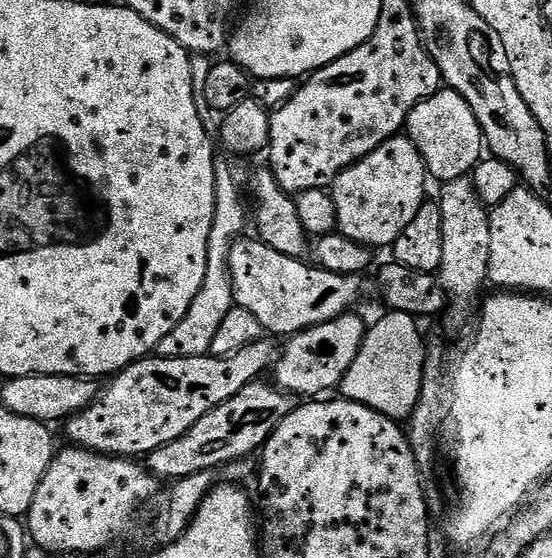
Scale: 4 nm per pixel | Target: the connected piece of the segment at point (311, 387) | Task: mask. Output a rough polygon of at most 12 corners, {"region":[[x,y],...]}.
{"region":[[339,316],[291,337],[275,387],[296,398],[339,389],[366,323]]}

